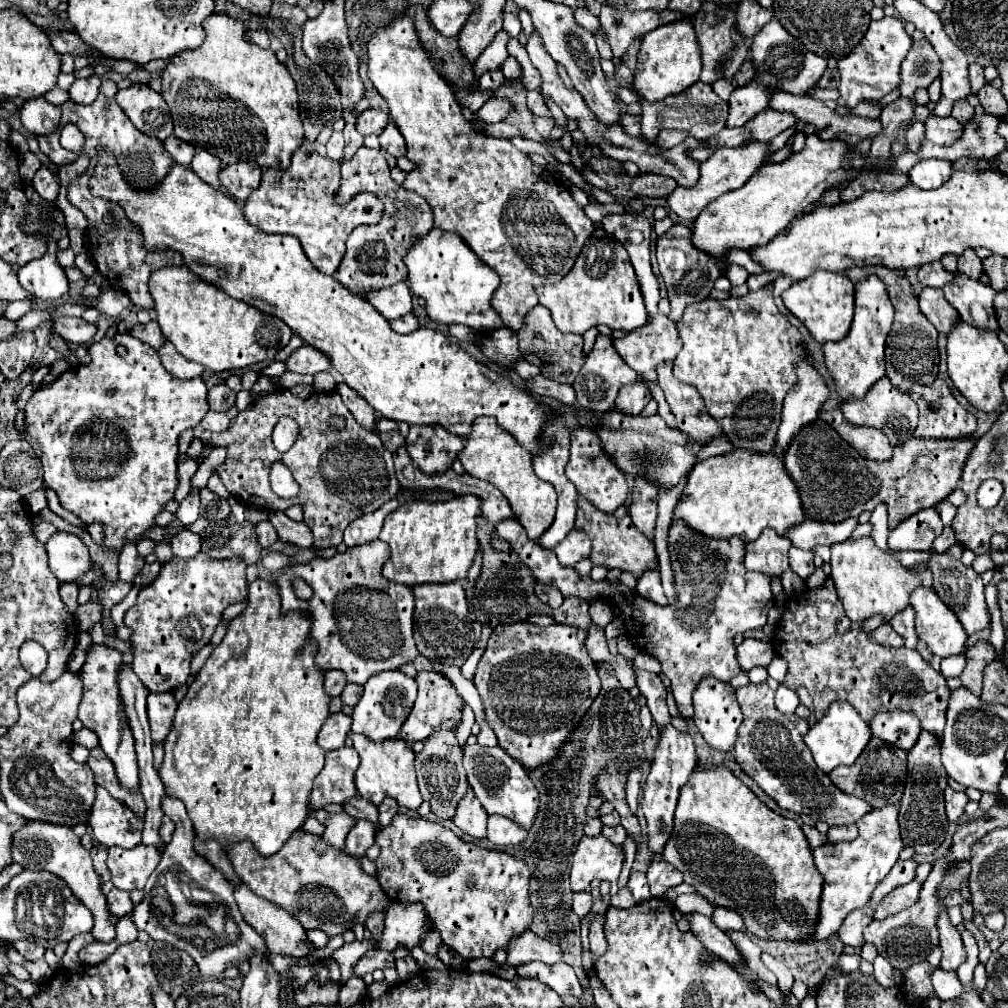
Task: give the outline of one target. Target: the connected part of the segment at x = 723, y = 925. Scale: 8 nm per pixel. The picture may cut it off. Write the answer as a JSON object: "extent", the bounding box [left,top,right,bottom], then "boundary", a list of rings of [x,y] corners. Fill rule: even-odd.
{"extent":[712,908,744,932],"boundary":[[[714,908],[714,912],[712,912],[712,922],[714,922],[722,932],[732,932],[732,930],[742,930],[742,928],[744,928],[742,916],[736,914],[734,910],[728,910],[728,908]]]}

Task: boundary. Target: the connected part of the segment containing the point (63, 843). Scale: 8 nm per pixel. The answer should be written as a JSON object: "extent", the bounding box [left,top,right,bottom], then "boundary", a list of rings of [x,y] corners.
{"extent":[12,820,116,942],"boundary":[[[28,820],[20,830],[12,834],[12,860],[26,870],[48,870],[60,876],[62,880],[66,880],[66,884],[72,888],[78,900],[82,900],[82,904],[86,904],[86,908],[90,908],[94,914],[94,930],[92,930],[94,938],[98,942],[114,940],[116,930],[110,924],[110,912],[106,912],[106,898],[102,896],[102,890],[100,890],[102,880],[92,866],[90,852],[82,848],[80,838],[72,832],[70,826]]]}

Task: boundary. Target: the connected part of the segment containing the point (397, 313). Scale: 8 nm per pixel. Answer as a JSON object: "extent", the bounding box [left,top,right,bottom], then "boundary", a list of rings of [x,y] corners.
{"extent":[366,282,412,320],"boundary":[[[398,282],[390,288],[370,288],[366,300],[386,318],[394,320],[412,312],[412,294],[404,282]]]}

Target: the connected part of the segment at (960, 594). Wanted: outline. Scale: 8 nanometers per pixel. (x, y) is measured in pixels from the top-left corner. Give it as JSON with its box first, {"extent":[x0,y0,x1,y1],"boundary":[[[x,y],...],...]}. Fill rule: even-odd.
{"extent":[928,554,990,634],"boundary":[[[934,554],[932,560],[928,562],[928,568],[934,574],[934,590],[938,592],[942,602],[958,616],[962,628],[968,634],[980,632],[990,626],[990,614],[988,614],[986,600],[984,600],[984,584],[982,584],[982,578],[972,568],[964,566],[958,560],[952,560],[946,554]]]}

